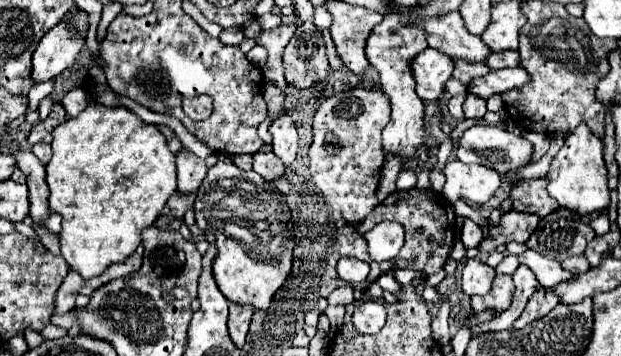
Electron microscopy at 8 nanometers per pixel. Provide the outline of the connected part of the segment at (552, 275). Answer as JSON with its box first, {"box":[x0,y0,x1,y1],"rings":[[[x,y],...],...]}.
{"box":[519,250,575,288],"rings":[[[525,250],[525,252],[519,256],[519,262],[525,264],[525,266],[529,266],[529,268],[533,270],[533,274],[537,276],[537,282],[539,282],[543,288],[555,288],[557,284],[575,280],[575,274],[563,270],[563,268],[559,266],[559,262],[549,260],[549,258],[541,256],[541,254],[535,252],[535,250]]]}

